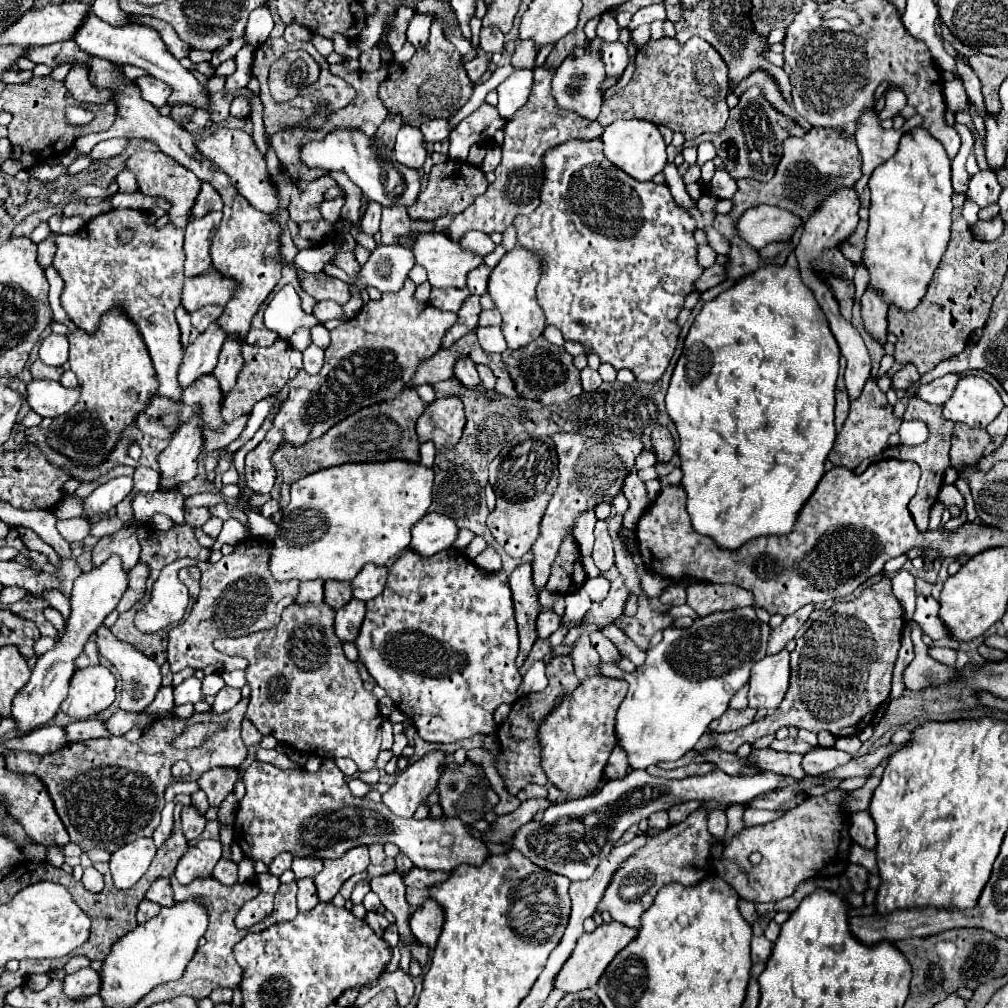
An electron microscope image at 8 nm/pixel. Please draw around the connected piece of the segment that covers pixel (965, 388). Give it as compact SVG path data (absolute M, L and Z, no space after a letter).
M966 375L958 381L952 397L944 403L944 417L966 423L974 429L986 429L1002 411L1004 403L998 391L976 375Z

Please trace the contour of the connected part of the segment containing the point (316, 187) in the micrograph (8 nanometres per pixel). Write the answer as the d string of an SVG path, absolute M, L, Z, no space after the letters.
M329 175L326 176L311 182L303 182L304 192L291 195L288 212L290 218L297 224L323 219L319 207L324 201L324 192L330 187L337 185Z

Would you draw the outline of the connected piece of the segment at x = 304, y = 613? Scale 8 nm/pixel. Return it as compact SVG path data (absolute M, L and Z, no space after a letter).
M292 603L284 609L282 621L270 631L260 631L244 635L238 639L218 639L216 649L226 655L238 655L248 661L246 679L252 689L250 705L246 717L258 727L262 735L272 735L280 743L290 745L302 753L314 753L318 757L350 757L356 761L360 771L376 767L380 755L380 725L382 715L378 709L378 699L364 689L358 667L354 661L346 659L342 651L340 637L334 631L336 611L326 603L298 605Z

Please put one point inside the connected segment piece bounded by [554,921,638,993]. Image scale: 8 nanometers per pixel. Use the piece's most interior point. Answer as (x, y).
(593, 951)

